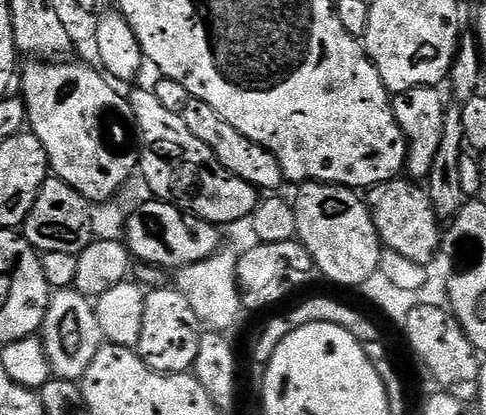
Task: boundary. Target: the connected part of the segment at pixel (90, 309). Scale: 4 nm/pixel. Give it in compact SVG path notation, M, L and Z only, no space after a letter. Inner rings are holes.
M73 287L57 290L51 296L40 336L50 360L53 376L63 377L65 381L81 382L92 359L96 359L96 351L100 351L104 343L97 308L92 304L91 298Z

